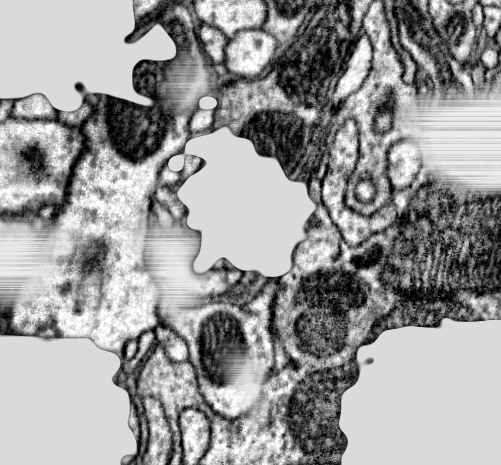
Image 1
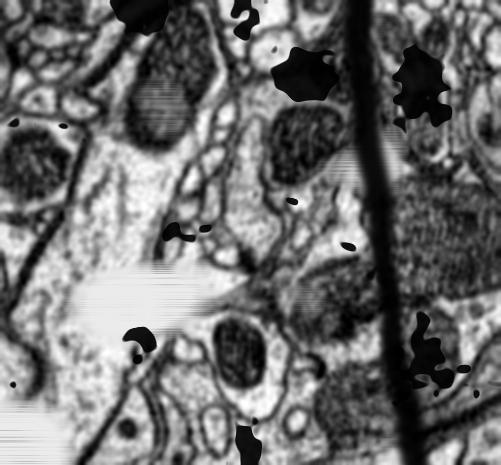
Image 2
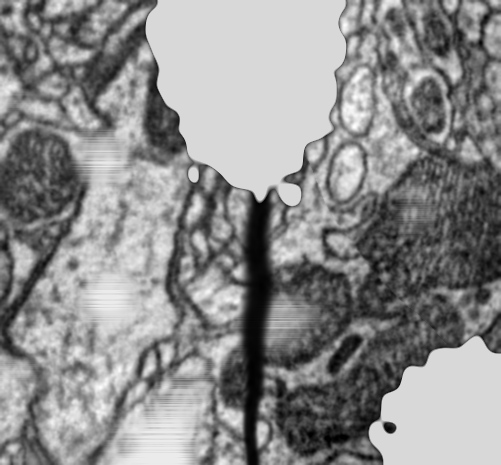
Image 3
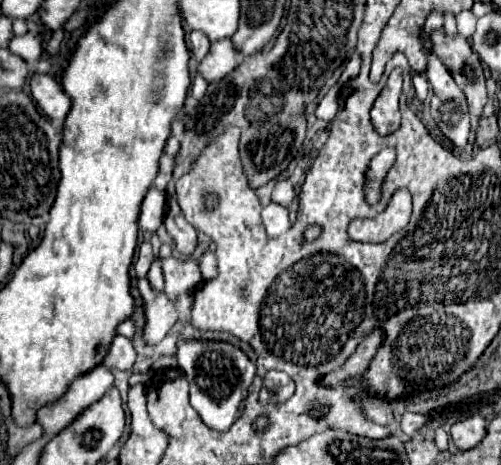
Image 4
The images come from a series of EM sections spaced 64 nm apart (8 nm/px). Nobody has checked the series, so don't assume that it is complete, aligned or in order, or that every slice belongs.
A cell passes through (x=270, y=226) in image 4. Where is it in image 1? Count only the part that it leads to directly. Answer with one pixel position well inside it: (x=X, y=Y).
(x=231, y=346)

